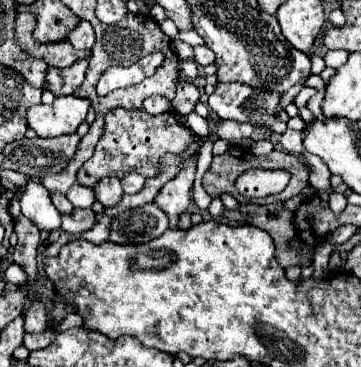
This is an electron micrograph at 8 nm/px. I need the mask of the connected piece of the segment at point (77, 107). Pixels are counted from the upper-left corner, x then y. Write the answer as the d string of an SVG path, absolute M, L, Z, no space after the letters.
M59 96L55 98L53 104L37 104L33 108L29 108L27 112L27 124L29 128L33 128L37 132L37 136L41 138L53 138L53 136L63 136L63 134L75 134L77 126L85 120L87 112L91 108L91 102L87 98L79 98L79 96Z

